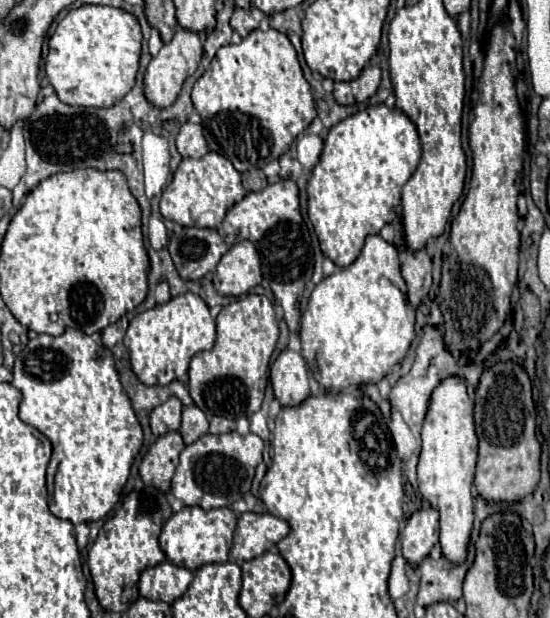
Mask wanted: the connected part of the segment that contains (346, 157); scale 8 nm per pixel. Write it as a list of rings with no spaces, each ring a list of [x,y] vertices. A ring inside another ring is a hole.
[[[371,104],[335,124],[325,138],[321,158],[311,170],[311,178],[307,182],[309,220],[315,226],[323,254],[329,256],[337,266],[349,266],[359,256],[363,240],[369,234],[377,234],[387,222],[391,222],[391,218],[397,216],[397,206],[401,204],[401,186],[411,178],[419,160],[421,142],[417,128],[411,118],[407,118],[407,114],[397,108]]]

